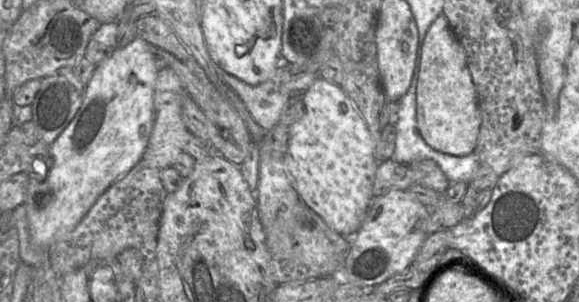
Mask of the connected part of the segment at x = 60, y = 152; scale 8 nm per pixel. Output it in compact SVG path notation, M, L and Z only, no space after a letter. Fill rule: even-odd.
M136 37L125 47L118 47L112 55L96 66L85 86L80 109L66 129L50 145L48 164L34 161L31 164L29 185L24 200L30 234L35 245L48 248L60 236L71 232L87 214L97 199L119 178L128 173L140 160L147 148L155 119L154 91L161 68L147 42ZM39 197L43 210L36 210L34 199Z

